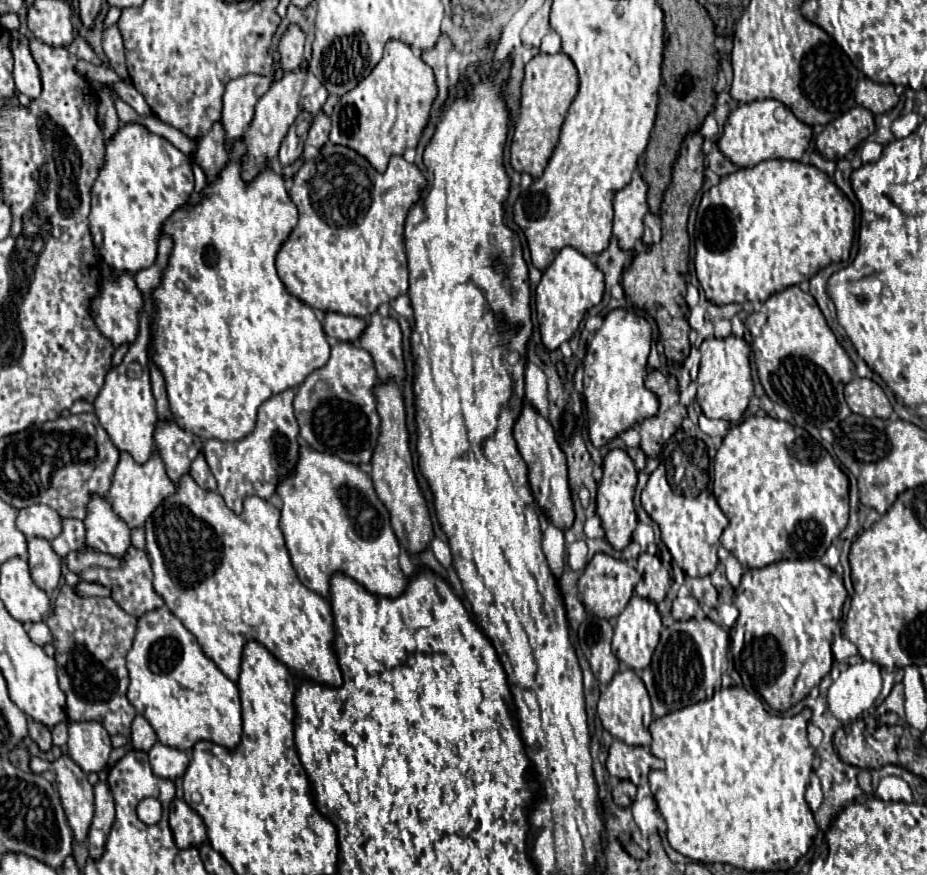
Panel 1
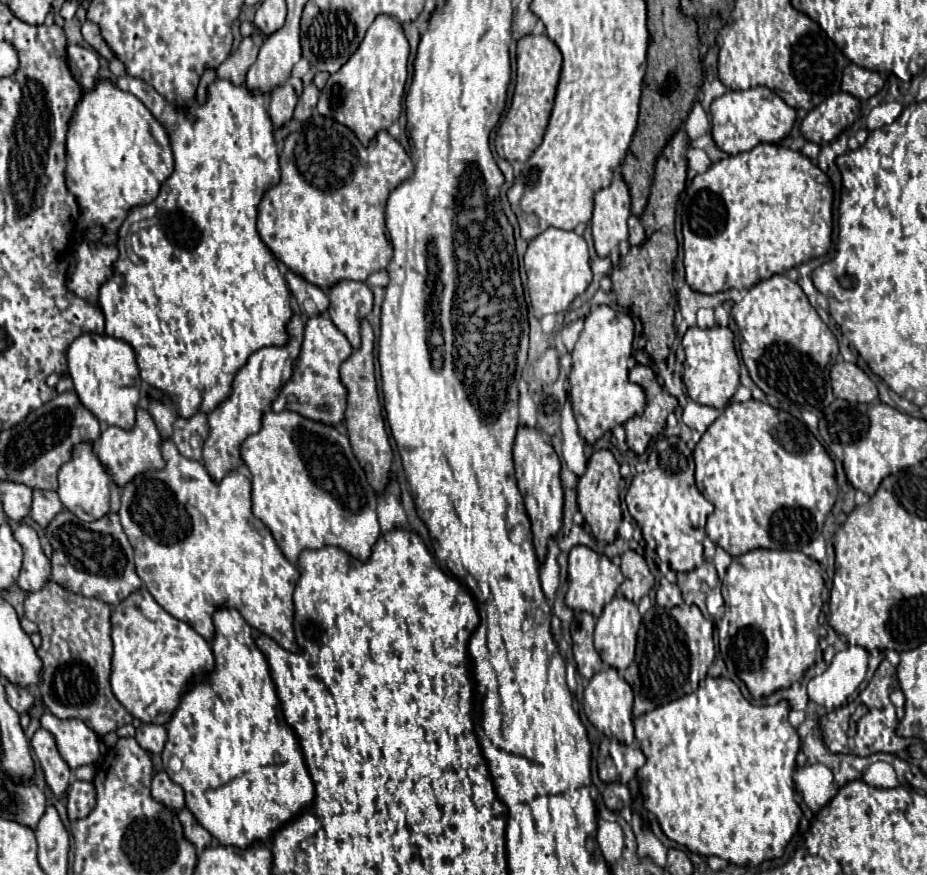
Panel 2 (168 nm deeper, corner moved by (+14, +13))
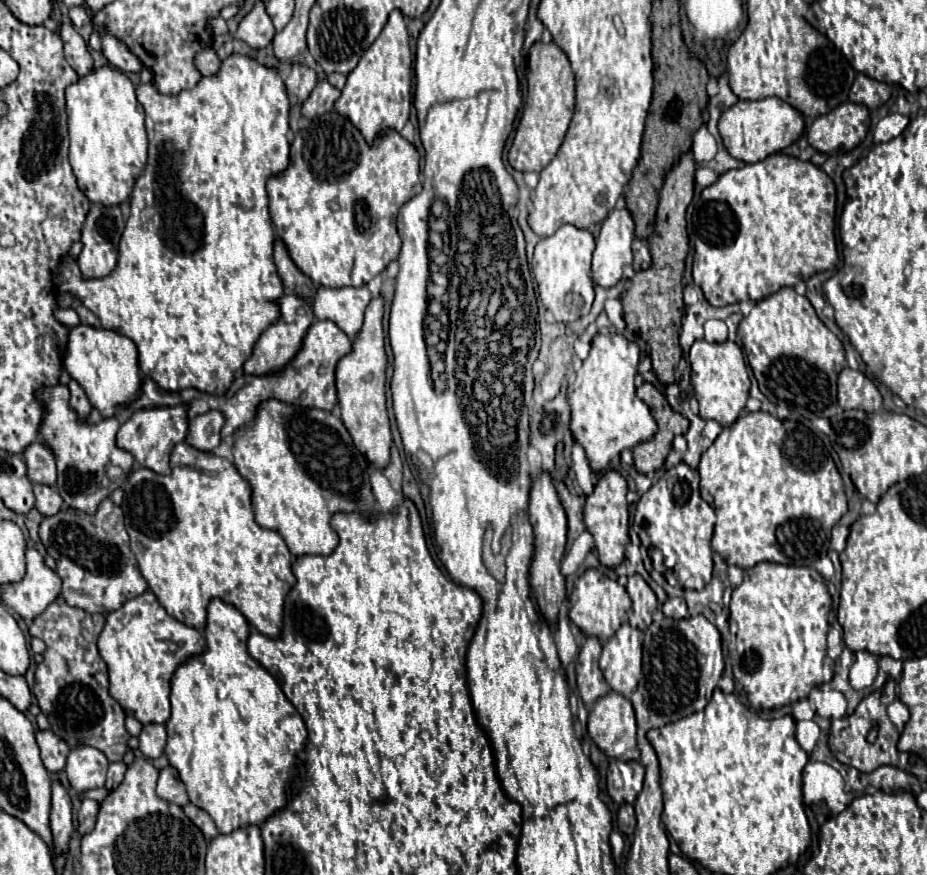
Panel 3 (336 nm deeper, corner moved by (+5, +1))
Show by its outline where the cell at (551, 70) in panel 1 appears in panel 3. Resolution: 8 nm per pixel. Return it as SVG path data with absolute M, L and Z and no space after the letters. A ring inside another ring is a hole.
M537 41L529 53L527 101L507 161L517 171L541 171L559 151L575 107L575 81L567 55L555 43Z

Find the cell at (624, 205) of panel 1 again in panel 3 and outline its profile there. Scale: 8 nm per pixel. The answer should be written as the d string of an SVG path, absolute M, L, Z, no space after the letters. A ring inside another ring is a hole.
M627 207L613 209L601 225L593 253L593 281L601 287L613 287L623 277L623 267L633 261L631 241L635 221Z

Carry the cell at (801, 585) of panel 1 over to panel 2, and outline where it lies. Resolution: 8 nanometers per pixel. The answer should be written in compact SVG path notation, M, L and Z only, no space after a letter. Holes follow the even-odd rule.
M754 549L754 551L748 551L740 557L734 557L726 575L722 580L721 593L724 597L724 605L726 605L726 613L724 613L724 619L728 621L728 633L730 633L730 639L720 643L720 653L726 661L726 667L730 669L730 661L734 663L736 667L736 675L744 681L744 685L748 687L750 695L754 699L764 699L768 695L772 695L774 691L778 689L788 689L792 683L800 681L804 677L804 673L812 667L816 662L822 659L822 650L819 645L820 635L818 634L818 629L820 629L820 624L818 618L820 615L820 609L822 609L822 587L824 587L824 579L822 579L822 567L810 559L808 555L800 553L800 551L776 551L776 549Z

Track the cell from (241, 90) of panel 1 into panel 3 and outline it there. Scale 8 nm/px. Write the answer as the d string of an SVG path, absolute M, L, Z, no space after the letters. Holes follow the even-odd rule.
M257 3L255 9L249 15L245 15L237 29L237 37L243 39L255 51L265 49L273 41L273 35L275 35L275 27L269 15L265 13L263 3Z

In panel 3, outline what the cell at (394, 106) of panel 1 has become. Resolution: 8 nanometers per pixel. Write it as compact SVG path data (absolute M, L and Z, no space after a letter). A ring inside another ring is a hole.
M395 9L377 41L365 51L359 65L347 75L347 83L335 103L335 111L345 115L361 131L367 143L373 143L375 137L385 129L401 131L409 121L411 109L411 67L413 57L405 17Z

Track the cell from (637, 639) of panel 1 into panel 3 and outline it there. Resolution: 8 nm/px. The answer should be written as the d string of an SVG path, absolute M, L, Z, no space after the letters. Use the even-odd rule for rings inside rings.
M627 621L603 645L599 667L609 687L625 697L635 691L641 677L641 645L643 633Z

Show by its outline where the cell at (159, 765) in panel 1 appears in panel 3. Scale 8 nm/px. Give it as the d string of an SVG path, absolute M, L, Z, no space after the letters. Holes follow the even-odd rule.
M145 725L139 735L139 749L145 757L157 759L163 755L167 743L167 731L163 725Z

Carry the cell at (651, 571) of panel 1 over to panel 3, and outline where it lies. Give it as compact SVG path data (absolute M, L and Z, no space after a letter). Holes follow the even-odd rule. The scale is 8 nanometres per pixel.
M639 573L629 577L627 593L632 601L632 606L628 611L629 624L643 631L652 623L653 611L657 609L657 595Z

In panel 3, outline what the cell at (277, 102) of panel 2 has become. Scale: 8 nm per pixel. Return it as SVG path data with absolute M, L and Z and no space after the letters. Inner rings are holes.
M295 65L291 75L287 77L285 81L287 85L287 91L289 91L289 97L301 105L307 97L309 97L309 91L313 91L313 87L317 85L317 77L315 77L315 71L305 67L305 65Z

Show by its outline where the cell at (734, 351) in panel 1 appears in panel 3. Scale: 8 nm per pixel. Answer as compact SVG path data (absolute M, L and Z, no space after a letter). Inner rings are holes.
M695 341L691 347L691 383L699 401L699 415L703 419L715 419L721 425L731 425L749 399L749 373L745 367L743 351L737 343L707 343Z

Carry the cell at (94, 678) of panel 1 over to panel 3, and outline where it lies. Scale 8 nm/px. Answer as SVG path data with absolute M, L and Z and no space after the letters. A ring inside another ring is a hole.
M57 597L41 615L33 619L29 625L29 635L39 637L45 641L47 649L43 653L43 663L37 665L35 671L35 689L33 695L37 697L37 703L41 711L47 715L51 729L69 745L91 745L97 747L107 755L109 761L121 761L123 753L127 751L129 733L125 729L125 711L123 707L109 695L109 671L107 663L101 659L97 651L97 639L105 627L105 615L101 613L85 613L77 607L69 607L63 597Z

